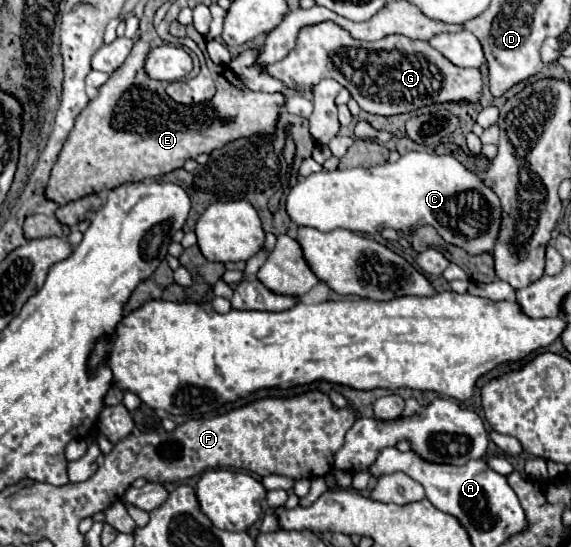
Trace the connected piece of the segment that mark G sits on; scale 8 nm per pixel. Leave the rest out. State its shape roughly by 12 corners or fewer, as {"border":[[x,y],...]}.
{"border":[[304,27],[268,73],[336,79],[362,111],[478,101],[482,75],[426,41]]}

